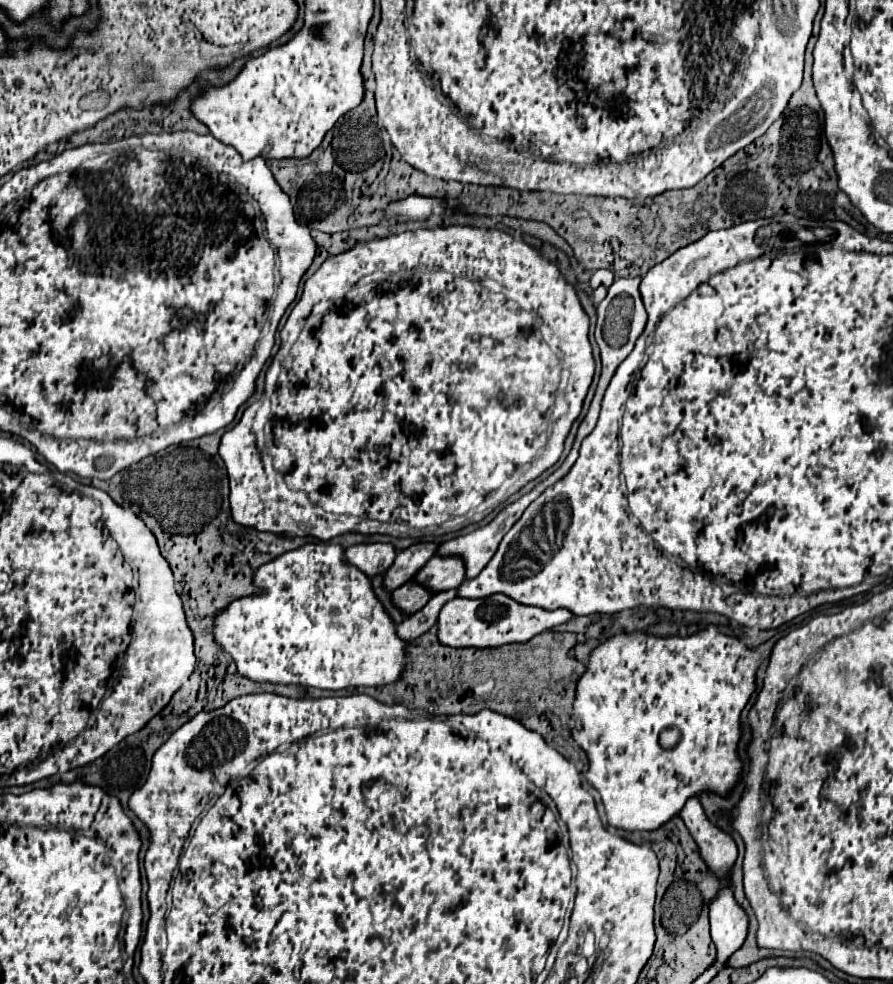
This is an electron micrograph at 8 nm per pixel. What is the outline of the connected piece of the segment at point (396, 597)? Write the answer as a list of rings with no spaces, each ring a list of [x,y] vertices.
[[[408,580],[406,584],[402,584],[400,588],[396,588],[392,592],[392,600],[394,604],[406,612],[406,614],[414,614],[418,608],[426,606],[426,602],[434,596],[432,590],[426,590],[426,586],[420,586],[414,580]]]

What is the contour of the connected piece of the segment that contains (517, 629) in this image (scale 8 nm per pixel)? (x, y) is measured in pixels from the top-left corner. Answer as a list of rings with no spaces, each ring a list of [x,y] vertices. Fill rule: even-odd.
[[[492,594],[490,598],[454,598],[444,604],[438,616],[438,640],[452,648],[494,648],[514,642],[528,642],[530,638],[552,630],[554,626],[560,626],[574,618],[570,610],[542,610],[538,606],[522,606],[520,602],[514,602],[512,598],[506,598],[506,594]]]

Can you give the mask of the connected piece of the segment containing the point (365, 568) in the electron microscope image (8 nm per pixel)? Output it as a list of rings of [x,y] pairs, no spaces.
[[[362,542],[346,550],[346,562],[354,564],[368,576],[376,576],[390,568],[396,550],[390,542]]]

